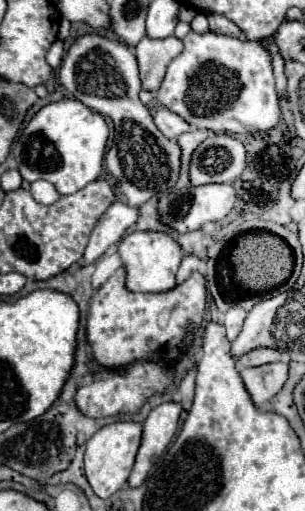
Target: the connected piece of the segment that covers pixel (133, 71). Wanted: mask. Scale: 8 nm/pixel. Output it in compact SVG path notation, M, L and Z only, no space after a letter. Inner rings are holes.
M82 35L64 55L58 71L62 85L92 111L108 115L114 123L114 145L106 153L106 167L116 177L130 207L146 203L178 181L180 147L166 139L152 121L146 105L140 103L138 63L126 45L100 35Z

